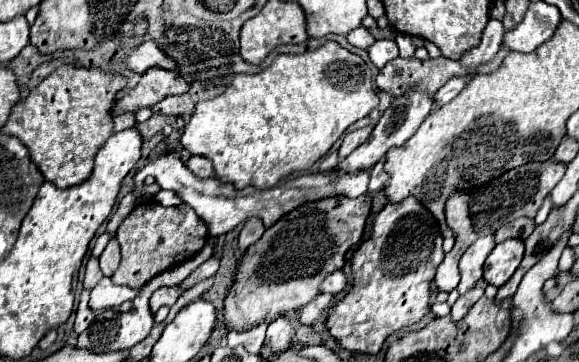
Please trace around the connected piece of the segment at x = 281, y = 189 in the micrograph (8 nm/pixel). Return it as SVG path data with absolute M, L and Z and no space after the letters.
M166 153L150 163L146 163L138 175L136 175L136 189L142 189L142 181L144 177L152 176L156 179L156 183L160 185L160 189L170 189L174 193L178 193L196 213L198 217L208 225L208 231L212 237L224 235L230 229L234 229L238 223L246 221L248 217L260 217L264 221L264 227L272 227L282 215L298 209L300 205L307 202L317 201L334 195L346 195L349 198L360 197L366 193L368 189L368 181L370 181L370 171L362 171L358 175L330 175L330 173L312 173L312 175L302 175L296 179L290 179L278 187L272 189L254 189L254 187L246 187L246 189L234 189L230 183L222 183L218 179L198 179L192 175L192 171L182 163L178 153Z

